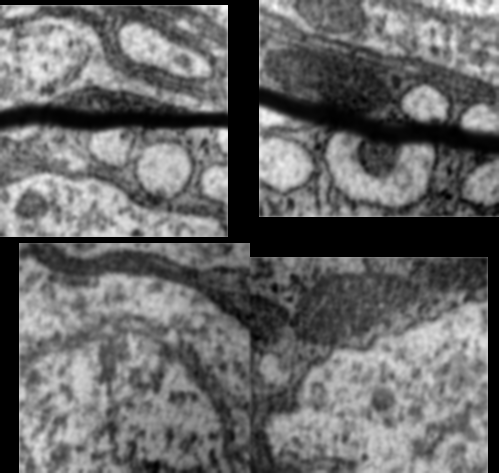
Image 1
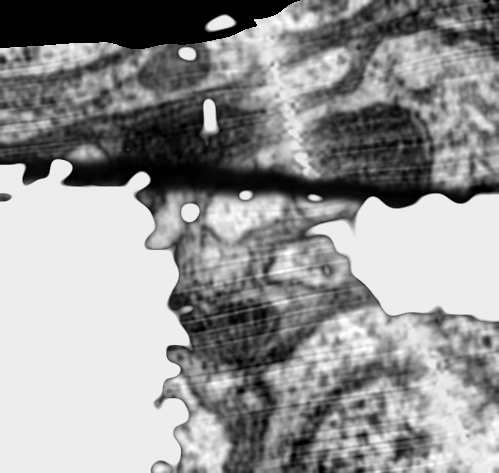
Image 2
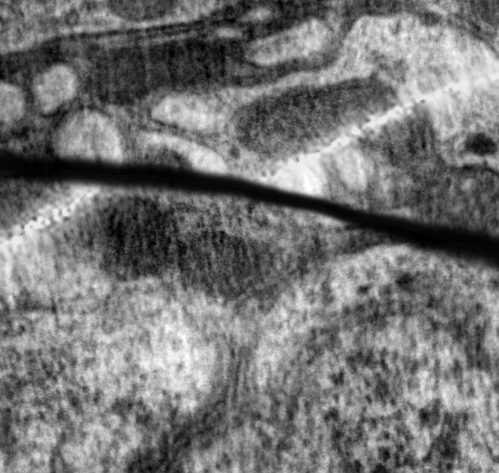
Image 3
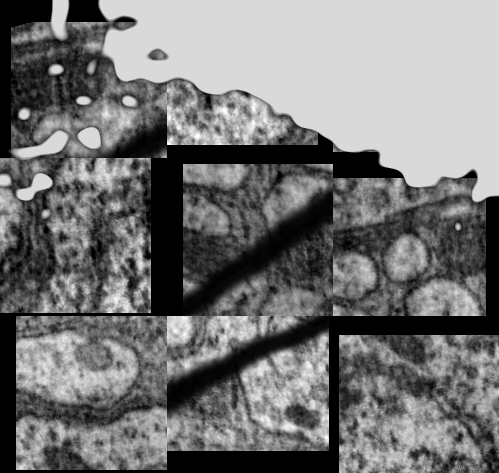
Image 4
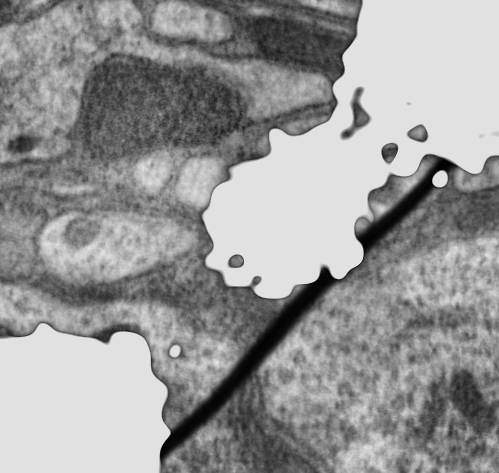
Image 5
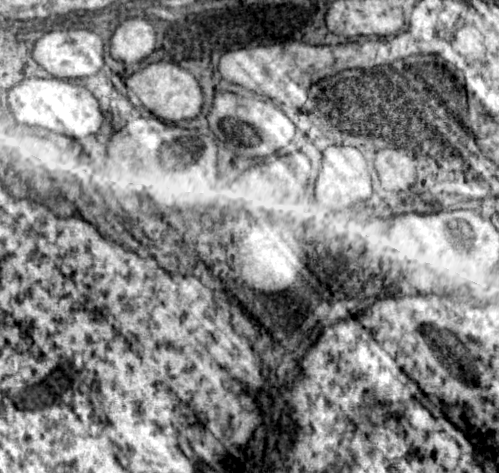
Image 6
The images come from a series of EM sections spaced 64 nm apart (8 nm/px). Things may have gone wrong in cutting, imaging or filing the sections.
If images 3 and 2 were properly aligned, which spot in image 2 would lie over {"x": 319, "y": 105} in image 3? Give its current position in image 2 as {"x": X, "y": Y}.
{"x": 345, "y": 133}

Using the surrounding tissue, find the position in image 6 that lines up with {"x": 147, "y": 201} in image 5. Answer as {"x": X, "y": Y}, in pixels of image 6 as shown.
{"x": 393, "y": 194}

